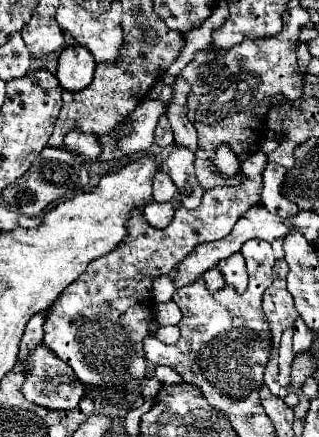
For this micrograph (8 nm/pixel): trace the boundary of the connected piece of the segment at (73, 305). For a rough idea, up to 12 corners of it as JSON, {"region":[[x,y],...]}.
{"region":[[243,185],[205,191],[167,229],[131,237],[55,299],[43,343],[89,393],[133,397],[147,373],[153,281],[223,239],[261,201]]}

